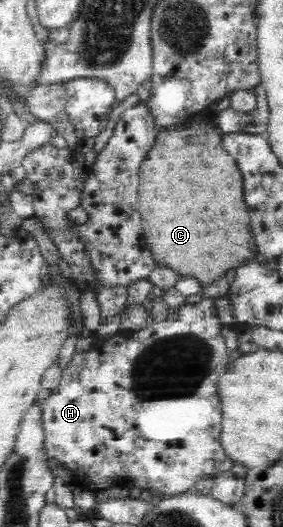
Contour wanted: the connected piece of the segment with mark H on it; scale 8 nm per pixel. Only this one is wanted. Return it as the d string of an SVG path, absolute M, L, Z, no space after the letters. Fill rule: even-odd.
M202 298L198 303L183 305L181 317L179 317L179 308L176 308L175 313L171 313L169 319L165 319L161 323L153 322L153 325L134 332L118 332L93 349L73 353L69 365L62 371L59 385L51 390L51 395L47 399L40 402L41 422L44 428L43 445L47 458L57 459L65 469L71 472L76 488L97 492L101 491L103 487L109 488L117 485L128 489L139 487L139 489L151 489L155 494L161 493L164 498L191 491L192 489L189 487L194 486L199 479L215 477L221 471L232 470L234 462L227 457L223 446L219 443L222 424L215 383L227 363L225 340L219 334L221 326L216 317L213 298Z

